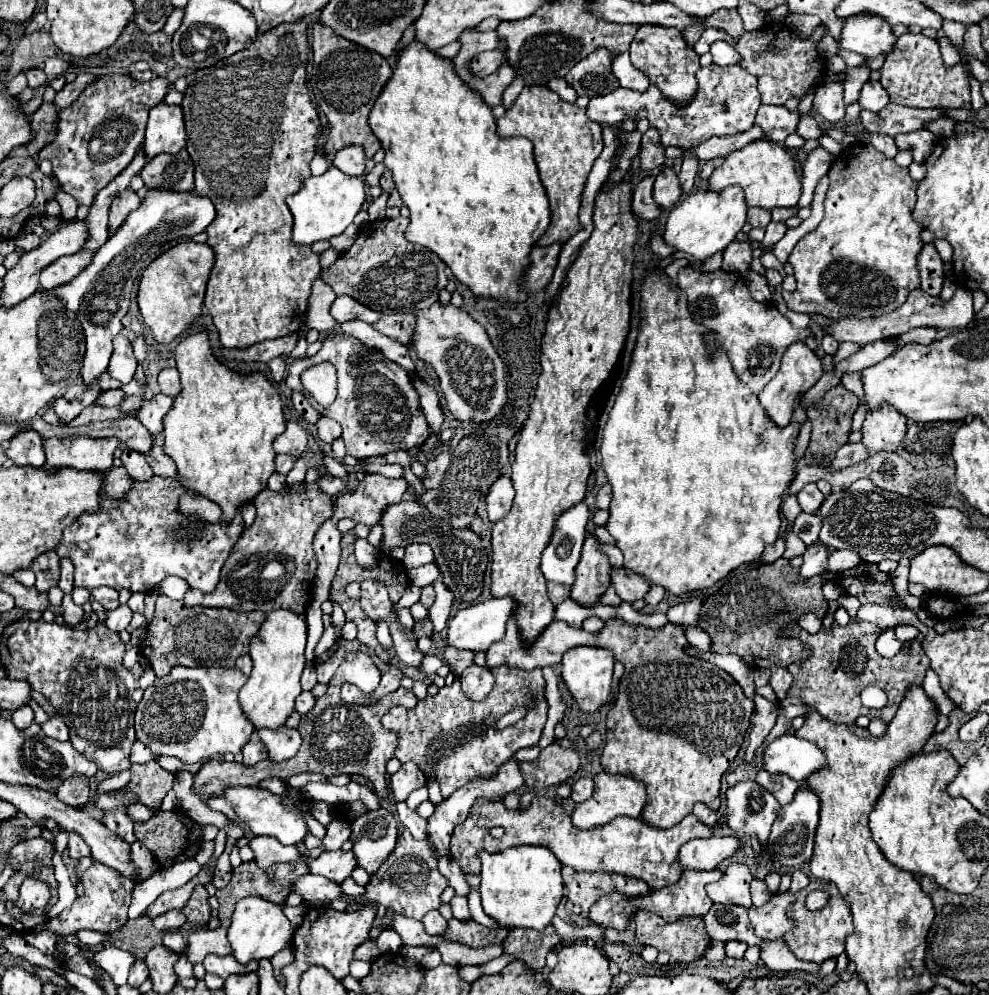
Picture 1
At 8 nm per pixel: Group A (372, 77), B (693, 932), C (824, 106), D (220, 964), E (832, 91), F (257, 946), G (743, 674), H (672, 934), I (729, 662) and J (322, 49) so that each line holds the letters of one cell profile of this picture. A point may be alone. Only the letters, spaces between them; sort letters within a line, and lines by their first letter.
A J
B H
C E
D
F
G I

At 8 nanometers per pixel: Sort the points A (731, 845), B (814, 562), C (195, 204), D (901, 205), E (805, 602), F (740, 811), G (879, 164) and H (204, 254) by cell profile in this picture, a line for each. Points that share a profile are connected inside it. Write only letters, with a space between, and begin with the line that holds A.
A
B
C
D G
E
F
H

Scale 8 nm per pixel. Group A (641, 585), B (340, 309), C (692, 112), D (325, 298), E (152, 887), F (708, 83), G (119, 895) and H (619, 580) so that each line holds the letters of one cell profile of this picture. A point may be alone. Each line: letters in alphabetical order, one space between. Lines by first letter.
A H
B
C F
D
E
G

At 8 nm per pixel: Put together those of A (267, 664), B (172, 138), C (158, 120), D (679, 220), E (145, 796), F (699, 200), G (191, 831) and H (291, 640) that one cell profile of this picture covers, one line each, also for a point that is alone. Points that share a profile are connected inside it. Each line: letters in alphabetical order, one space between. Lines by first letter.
A H
B C
D F
E
G

